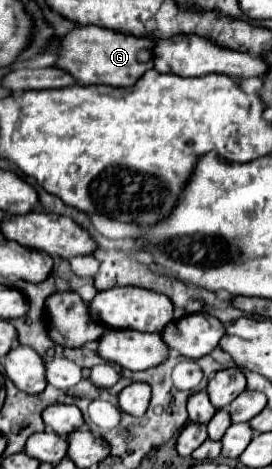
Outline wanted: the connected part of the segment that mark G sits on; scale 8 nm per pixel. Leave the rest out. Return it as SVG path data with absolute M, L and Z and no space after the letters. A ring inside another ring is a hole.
M96 25L88 27L78 27L70 31L62 39L62 49L60 49L60 61L56 67L68 71L74 75L74 79L82 85L112 85L112 87L132 87L146 71L154 67L154 41L144 37L128 35L128 33L118 33L112 29L102 29ZM140 47L142 47L142 63L140 63Z

